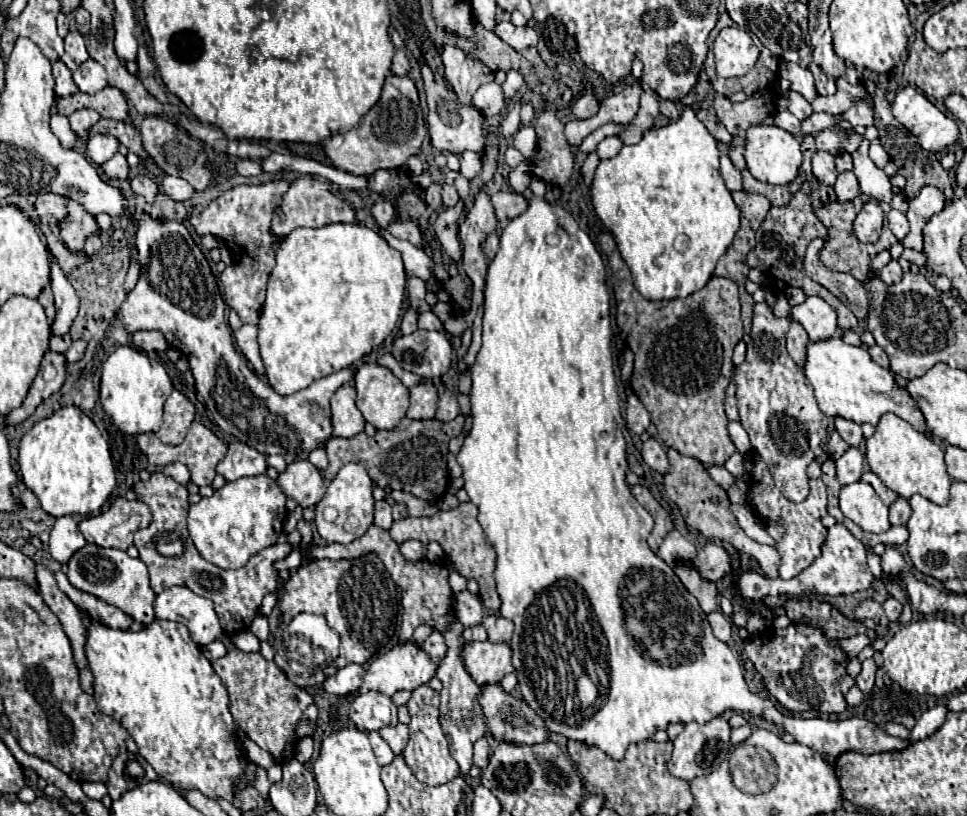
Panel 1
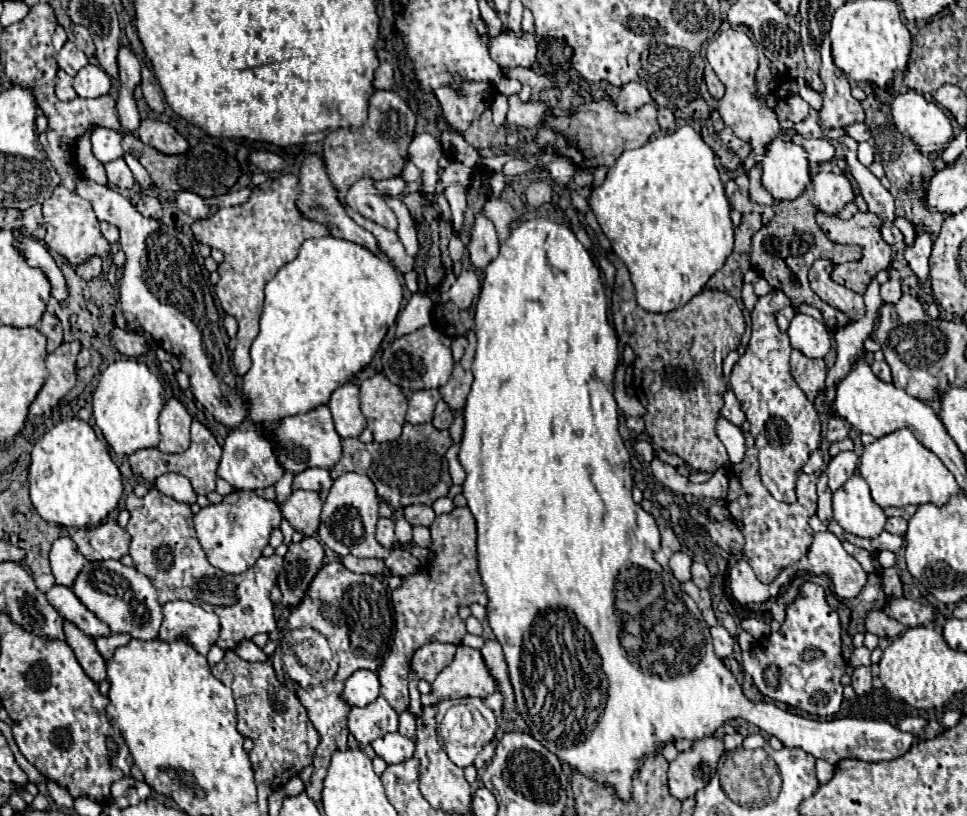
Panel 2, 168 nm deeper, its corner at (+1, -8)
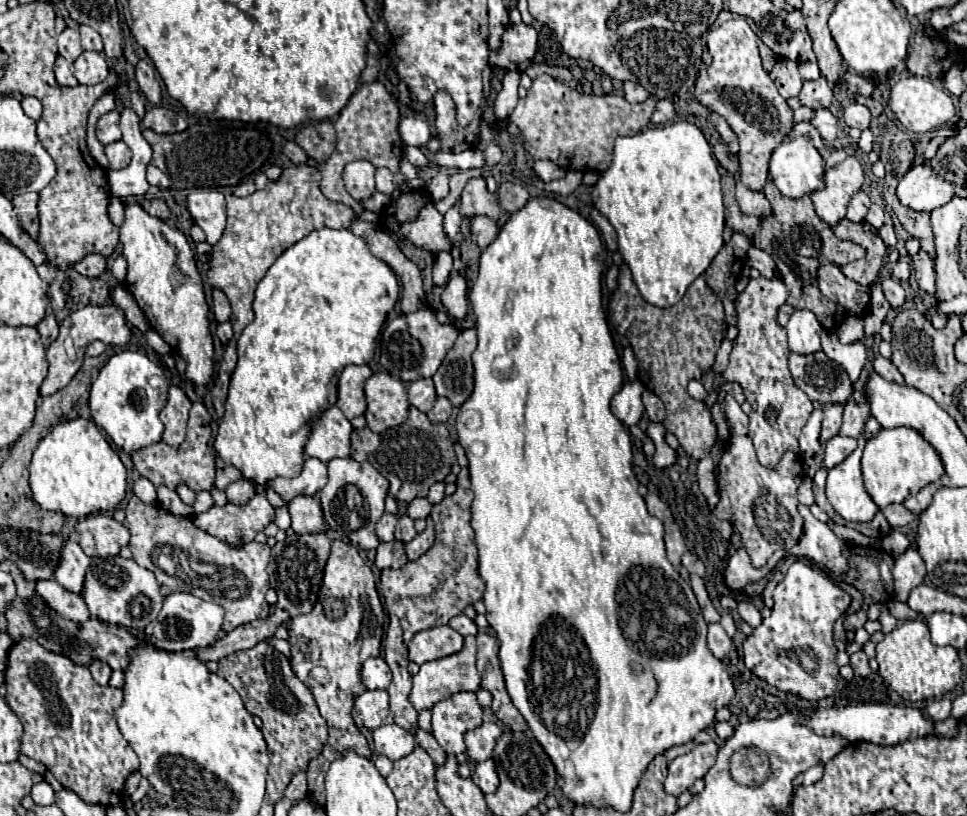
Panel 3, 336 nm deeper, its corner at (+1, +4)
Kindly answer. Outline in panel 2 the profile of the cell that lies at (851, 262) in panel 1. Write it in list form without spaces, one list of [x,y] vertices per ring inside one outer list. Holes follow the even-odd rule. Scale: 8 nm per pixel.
[[[816,212],[816,222],[822,228],[822,232],[838,244],[858,244],[862,248],[862,258],[856,262],[848,262],[848,264],[836,264],[832,270],[832,280],[858,292],[864,294],[868,282],[882,270],[888,268],[892,262],[892,246],[886,244],[880,236],[880,228],[882,228],[882,220],[872,214],[872,212],[856,212],[850,220],[840,220],[838,216],[826,216],[824,212]]]

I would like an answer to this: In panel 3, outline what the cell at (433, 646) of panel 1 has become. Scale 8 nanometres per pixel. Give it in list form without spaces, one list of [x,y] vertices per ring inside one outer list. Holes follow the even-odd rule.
[[[438,626],[438,628],[418,632],[410,640],[408,652],[410,652],[410,660],[420,666],[430,660],[458,654],[462,650],[462,646],[464,646],[462,634],[454,632],[450,626]]]

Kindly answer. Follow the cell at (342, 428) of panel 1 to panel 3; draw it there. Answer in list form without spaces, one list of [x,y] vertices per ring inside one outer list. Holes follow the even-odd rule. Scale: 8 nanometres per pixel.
[[[346,366],[338,382],[338,402],[336,406],[344,412],[348,420],[362,416],[366,412],[364,382],[372,376],[368,366]]]

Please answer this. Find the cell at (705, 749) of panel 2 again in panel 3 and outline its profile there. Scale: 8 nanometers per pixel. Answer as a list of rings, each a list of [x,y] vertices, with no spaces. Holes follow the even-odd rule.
[[[708,742],[708,744],[698,744],[692,752],[674,758],[668,764],[664,790],[672,796],[680,796],[688,788],[692,788],[694,780],[704,778],[704,774],[714,766],[716,754],[718,746],[714,742]]]

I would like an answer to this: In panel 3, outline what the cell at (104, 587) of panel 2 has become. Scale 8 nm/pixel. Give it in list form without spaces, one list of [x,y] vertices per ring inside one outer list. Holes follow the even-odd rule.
[[[120,556],[92,558],[82,596],[94,618],[124,626],[128,630],[144,630],[158,616],[164,600],[154,574],[138,566],[134,560],[124,560]]]

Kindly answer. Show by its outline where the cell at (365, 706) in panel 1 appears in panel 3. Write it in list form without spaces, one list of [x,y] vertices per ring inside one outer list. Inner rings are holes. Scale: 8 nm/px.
[[[366,690],[364,694],[360,694],[356,698],[352,716],[358,726],[370,728],[370,730],[376,730],[378,726],[384,726],[384,724],[392,724],[394,718],[388,708],[388,692],[386,690]]]

